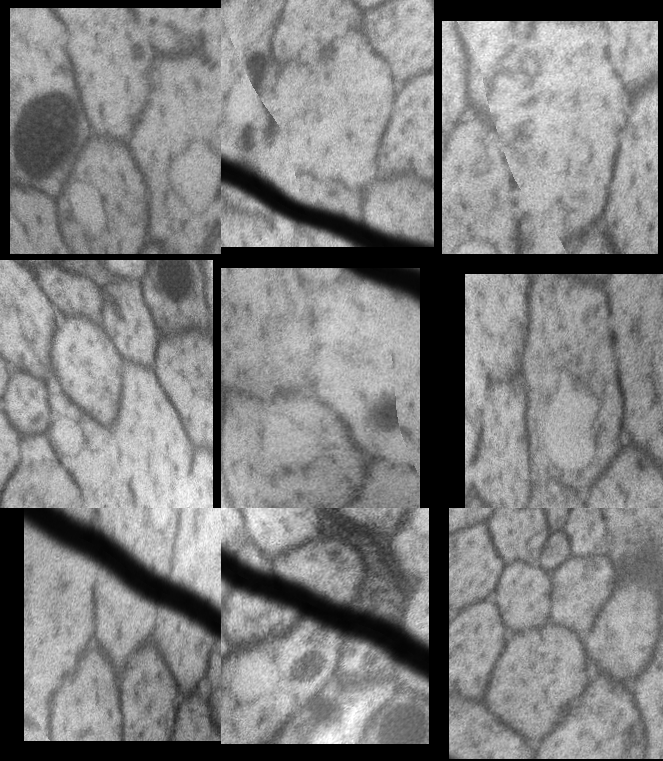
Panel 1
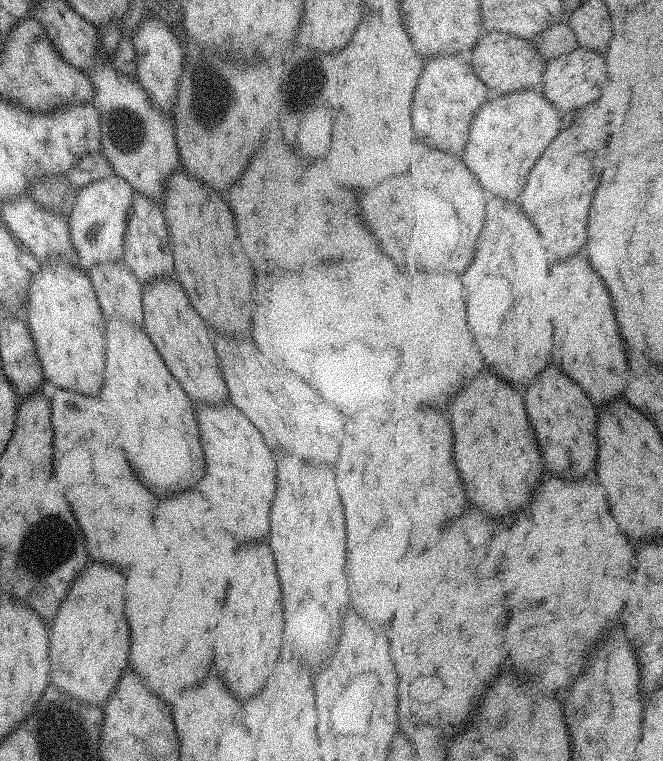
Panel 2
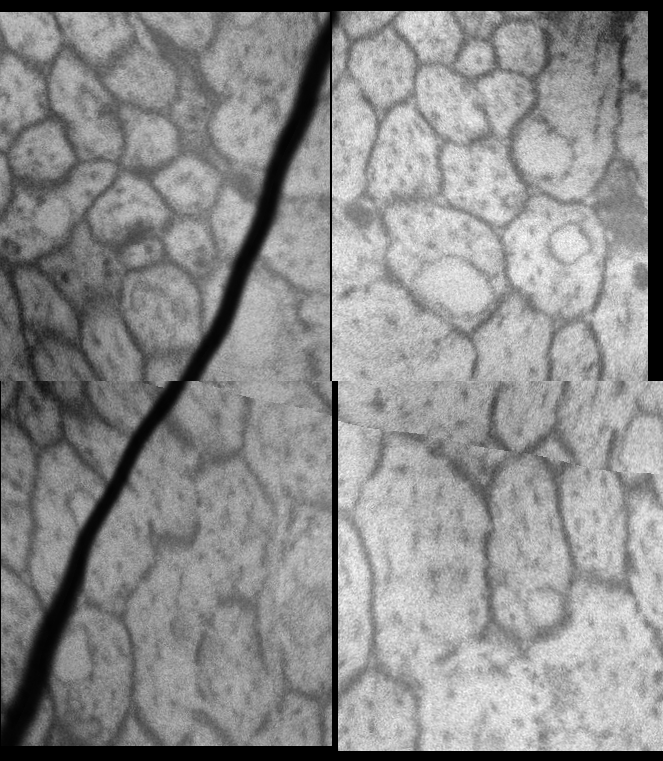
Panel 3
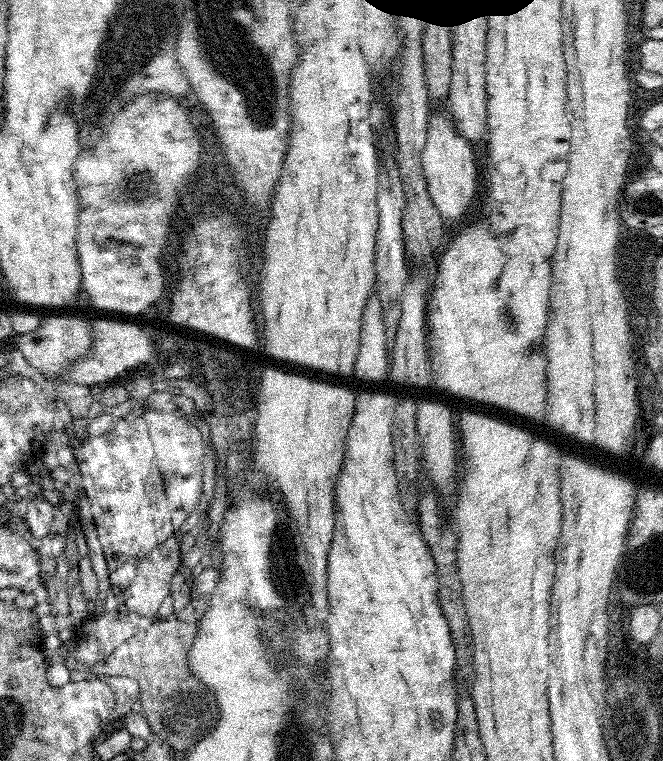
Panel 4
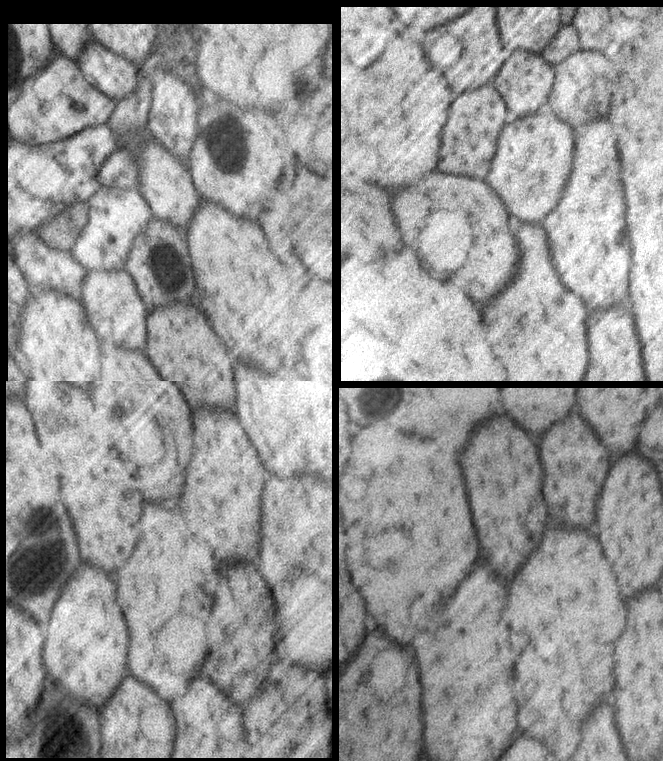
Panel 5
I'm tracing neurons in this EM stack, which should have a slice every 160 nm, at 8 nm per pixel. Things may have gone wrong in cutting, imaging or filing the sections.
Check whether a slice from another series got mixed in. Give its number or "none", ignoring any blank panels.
4

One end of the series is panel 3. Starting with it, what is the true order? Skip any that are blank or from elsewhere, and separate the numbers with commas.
3, 1, 5, 2

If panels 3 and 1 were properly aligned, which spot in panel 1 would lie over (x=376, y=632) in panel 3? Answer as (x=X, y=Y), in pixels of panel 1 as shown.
(x=625, y=445)

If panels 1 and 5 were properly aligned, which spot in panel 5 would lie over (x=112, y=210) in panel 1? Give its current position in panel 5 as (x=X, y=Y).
(x=98, y=667)

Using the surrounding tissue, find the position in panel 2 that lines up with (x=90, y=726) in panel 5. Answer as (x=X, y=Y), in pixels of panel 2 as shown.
(x=92, y=752)

